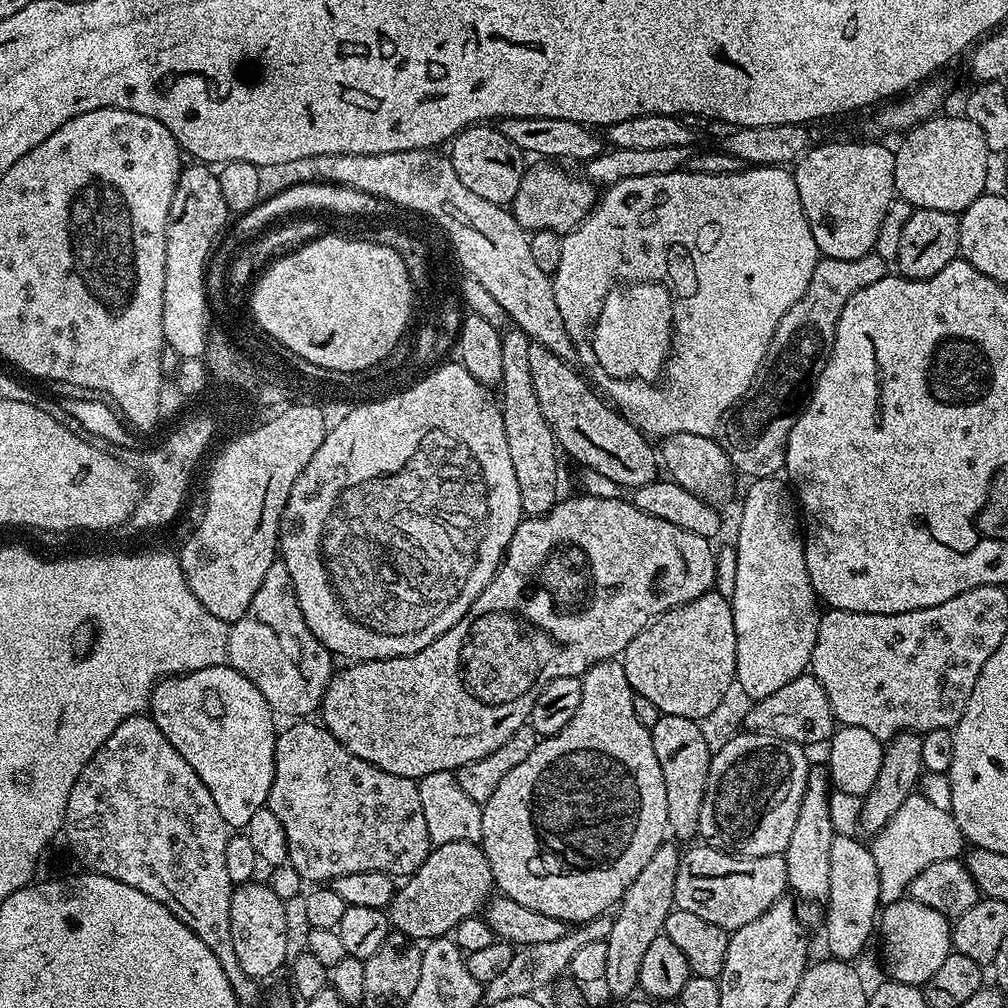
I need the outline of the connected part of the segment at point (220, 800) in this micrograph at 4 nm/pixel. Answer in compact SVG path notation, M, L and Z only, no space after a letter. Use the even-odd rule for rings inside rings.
M227 663L210 666L206 670L185 672L182 676L165 676L154 686L150 701L152 720L166 734L166 742L190 762L190 770L202 778L218 814L228 823L229 829L244 830L248 823L268 803L270 786L274 782L274 746L278 735L277 725L272 725L272 707L262 698L252 682Z

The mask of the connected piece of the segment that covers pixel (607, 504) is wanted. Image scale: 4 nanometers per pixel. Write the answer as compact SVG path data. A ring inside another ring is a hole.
M579 494L557 500L556 505L541 516L530 516L521 519L518 530L514 530L514 538L508 544L496 576L478 594L472 603L472 608L453 628L446 630L430 646L418 650L409 656L395 656L389 660L361 660L349 663L335 673L328 684L324 697L318 709L319 719L342 746L350 754L386 770L386 774L398 774L402 778L410 778L419 782L424 776L438 774L439 772L455 773L457 768L466 766L470 762L478 762L478 758L486 758L486 754L494 754L498 746L514 734L524 724L529 723L532 707L542 694L542 690L554 678L567 676L583 677L584 673L603 660L615 660L630 646L630 642L643 628L648 627L652 621L657 620L664 612L674 610L702 594L713 591L716 583L716 555L711 548L709 537L702 534L690 534L690 530L682 530L682 526L674 526L674 522L662 522L662 518L654 518L654 514L646 514L632 504L631 499L619 500L615 495L610 498L598 498L587 494Z

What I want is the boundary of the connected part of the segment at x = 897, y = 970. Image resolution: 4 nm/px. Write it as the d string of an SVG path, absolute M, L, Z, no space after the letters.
M903 898L883 907L878 918L882 930L882 952L887 977L906 985L921 987L952 951L952 932L949 917L940 911L924 906L917 900Z

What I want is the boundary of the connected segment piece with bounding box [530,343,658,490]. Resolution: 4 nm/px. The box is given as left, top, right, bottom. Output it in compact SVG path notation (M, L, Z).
M530 343L534 394L538 394L538 406L542 406L542 414L546 414L559 451L585 464L587 471L602 474L612 485L620 487L621 484L627 490L641 488L657 479L658 452L653 441L629 417L627 420L619 416L572 367L546 346Z

